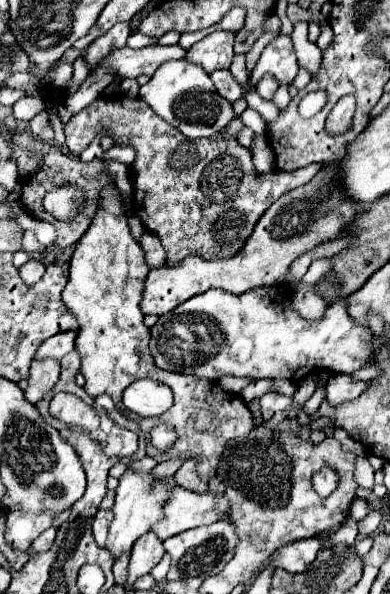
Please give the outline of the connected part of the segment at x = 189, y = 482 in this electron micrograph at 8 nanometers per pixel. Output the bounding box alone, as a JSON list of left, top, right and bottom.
[175,460,207,492]

